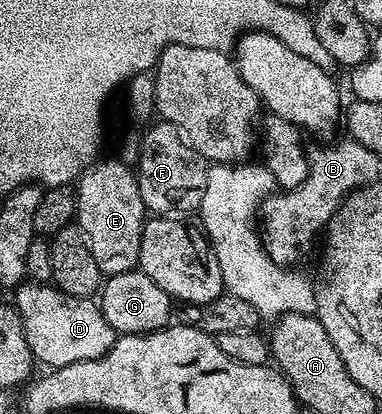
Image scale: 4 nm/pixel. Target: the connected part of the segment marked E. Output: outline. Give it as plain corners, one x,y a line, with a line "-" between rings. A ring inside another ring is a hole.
120,158
98,159
81,173
75,184
76,227
85,235
95,266
106,277
132,272
138,267
141,235
145,229
147,209
139,194
137,173

